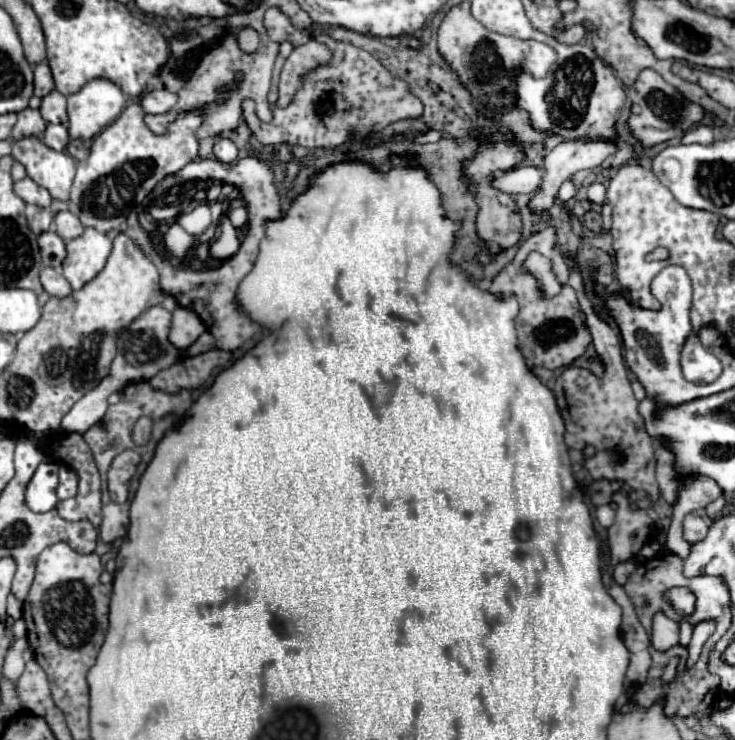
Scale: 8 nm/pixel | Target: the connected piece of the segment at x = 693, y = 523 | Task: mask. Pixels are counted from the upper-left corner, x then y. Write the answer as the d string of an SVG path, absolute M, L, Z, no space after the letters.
M701 508L688 514L688 516L684 518L684 538L686 538L690 544L700 542L708 533L712 522L707 516L703 516L704 513L705 509Z

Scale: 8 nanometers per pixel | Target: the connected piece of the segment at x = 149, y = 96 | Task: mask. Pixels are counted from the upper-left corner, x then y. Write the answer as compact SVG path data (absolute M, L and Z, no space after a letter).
M156 88L146 92L140 98L140 106L148 112L148 114L166 114L174 108L174 104L178 102L178 94L166 90L166 88Z

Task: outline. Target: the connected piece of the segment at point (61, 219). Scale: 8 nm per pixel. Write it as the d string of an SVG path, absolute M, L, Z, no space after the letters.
M58 212L58 214L54 216L54 222L56 222L56 234L58 234L62 240L78 238L78 236L84 232L82 222L80 222L72 212Z

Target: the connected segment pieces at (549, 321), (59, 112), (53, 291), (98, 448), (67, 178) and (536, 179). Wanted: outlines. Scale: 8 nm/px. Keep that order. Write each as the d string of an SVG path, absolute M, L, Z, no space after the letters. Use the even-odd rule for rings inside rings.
M528 238L522 242L516 258L506 264L498 276L492 280L488 292L500 294L502 298L516 296L520 302L520 312L516 316L516 330L518 330L518 348L522 350L524 358L532 366L542 366L548 370L556 370L562 366L572 364L578 360L586 348L590 346L592 338L586 326L586 314L580 308L580 302L576 298L574 290L560 290L554 298L540 298L536 282L524 274L522 262L530 254L530 250L536 250L540 246L540 238Z
M52 90L46 98L42 98L42 106L40 106L40 114L46 122L62 122L64 126L68 124L68 114L66 114L66 98Z
M46 266L42 272L40 272L40 282L44 286L44 290L50 294L50 296L58 296L58 298L64 298L72 292L72 286L70 282L56 270L56 268L50 268Z
M132 382L132 384L128 384L128 386L120 392L120 402L108 408L106 416L102 418L102 420L104 420L104 426L98 426L98 424L92 426L92 428L84 434L84 440L90 444L90 450L94 452L94 460L96 460L96 464L98 464L100 472L106 474L108 468L110 468L110 464L112 464L112 460L114 460L120 452L124 452L124 450L128 450L128 448L132 448L132 450L138 448L140 454L154 454L156 444L162 440L162 436L164 436L180 418L186 416L186 410L188 410L188 392L186 392L186 390L182 390L182 394L174 394L174 398L170 398L170 394L158 394L158 390L150 390L150 384L148 384L148 382ZM168 412L174 412L174 416L172 416L172 418L164 418ZM140 416L150 416L152 422L154 422L152 440L150 440L146 446L136 446L136 444L132 442L132 428L134 428L134 424L136 424L136 420L138 420Z
M24 138L12 144L14 160L22 162L28 176L50 192L54 200L68 200L76 162L66 152L50 150L40 138Z
M520 166L495 177L492 184L508 194L534 193L542 184L542 170L536 166Z

